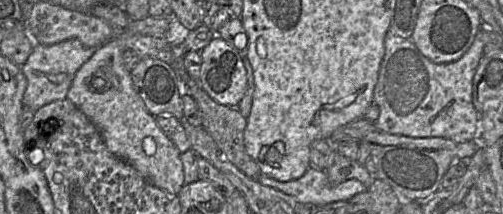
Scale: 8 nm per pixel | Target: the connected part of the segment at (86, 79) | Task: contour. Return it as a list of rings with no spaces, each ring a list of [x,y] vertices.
[[[147,16],[131,20],[117,36],[100,45],[95,53],[76,72],[67,93],[67,99],[79,108],[97,127],[107,149],[130,164],[148,182],[169,194],[177,195],[184,183],[180,151],[158,126],[138,92],[122,54],[126,39],[133,34],[165,37],[169,18]]]

